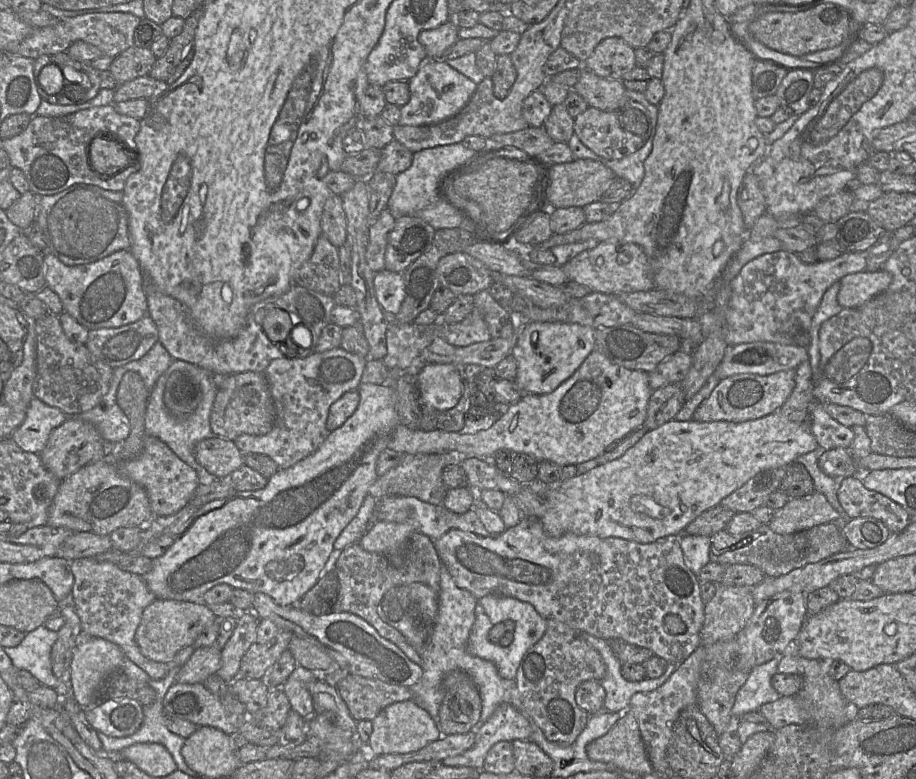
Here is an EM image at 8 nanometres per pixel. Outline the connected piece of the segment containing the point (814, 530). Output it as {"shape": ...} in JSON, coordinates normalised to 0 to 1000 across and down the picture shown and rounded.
{"shape":[[[912,671],[895,673],[865,685],[848,685],[838,674],[807,687],[787,680],[775,689],[775,720],[793,727],[799,724],[822,725],[833,733],[836,741],[849,741],[894,721],[910,711],[925,707],[926,696],[919,680]]]}

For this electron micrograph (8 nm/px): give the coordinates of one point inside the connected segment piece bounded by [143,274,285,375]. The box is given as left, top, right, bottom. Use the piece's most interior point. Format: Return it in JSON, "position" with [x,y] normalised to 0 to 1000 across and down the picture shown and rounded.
{"position":[274,449]}

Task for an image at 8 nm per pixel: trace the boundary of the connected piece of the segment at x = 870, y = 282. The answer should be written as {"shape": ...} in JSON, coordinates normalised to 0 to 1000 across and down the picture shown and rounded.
{"shape":[[[963,345],[941,348],[926,352],[916,362],[915,389],[920,395],[932,395],[967,372],[974,362],[974,352]]]}

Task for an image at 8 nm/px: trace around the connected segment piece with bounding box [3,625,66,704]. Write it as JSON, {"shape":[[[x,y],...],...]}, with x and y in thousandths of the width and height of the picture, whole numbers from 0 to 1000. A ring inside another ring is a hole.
{"shape":[[[45,802],[28,813],[21,828],[3,833],[20,860],[33,863],[45,879],[58,883],[64,893],[64,904],[68,904],[72,883],[58,865],[56,852],[56,833],[62,820],[63,810]]]}

